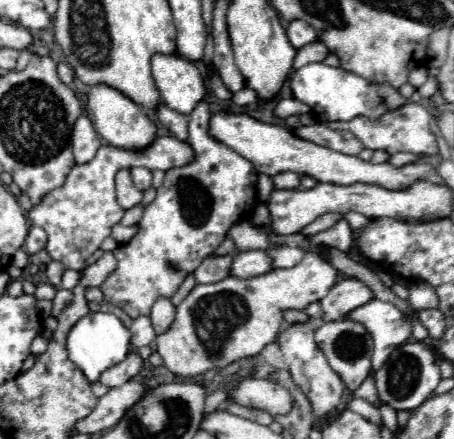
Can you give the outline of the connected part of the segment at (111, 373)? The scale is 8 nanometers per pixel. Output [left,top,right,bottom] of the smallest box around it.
[100,350,144,388]

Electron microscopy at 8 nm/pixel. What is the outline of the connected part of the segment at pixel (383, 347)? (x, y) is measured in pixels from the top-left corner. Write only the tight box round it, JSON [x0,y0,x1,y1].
[354,298,412,372]

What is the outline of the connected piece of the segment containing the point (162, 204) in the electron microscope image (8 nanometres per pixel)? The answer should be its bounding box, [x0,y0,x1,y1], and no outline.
[100,102,256,318]

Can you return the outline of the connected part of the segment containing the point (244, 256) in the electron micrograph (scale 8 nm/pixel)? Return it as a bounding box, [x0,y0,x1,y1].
[232,250,272,278]

